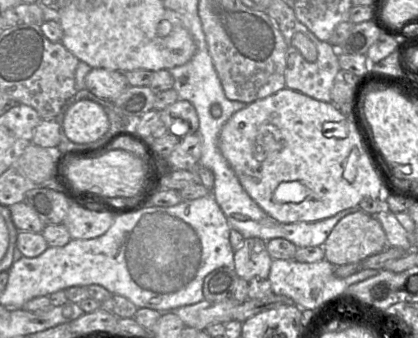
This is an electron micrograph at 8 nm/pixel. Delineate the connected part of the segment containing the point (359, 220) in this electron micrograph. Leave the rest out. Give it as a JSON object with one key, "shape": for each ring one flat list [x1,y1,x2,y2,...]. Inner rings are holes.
{"shape":[[358,211,342,218,323,245,325,259,334,266,357,263,386,249,386,234,373,216]]}

